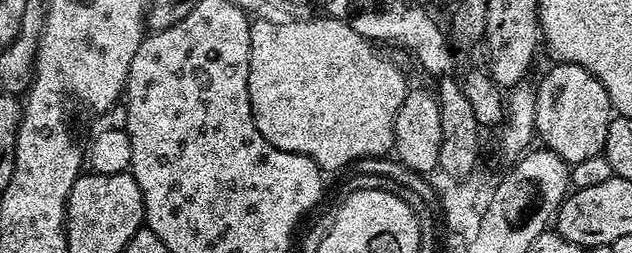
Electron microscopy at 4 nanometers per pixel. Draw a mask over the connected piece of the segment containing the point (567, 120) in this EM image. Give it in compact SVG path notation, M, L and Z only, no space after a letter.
M553 64L553 69L535 86L536 137L543 148L554 151L569 166L582 163L582 159L594 159L601 156L606 143L606 131L610 131L610 123L614 110L610 103L610 95L606 95L606 87L598 83L590 71L577 65Z

